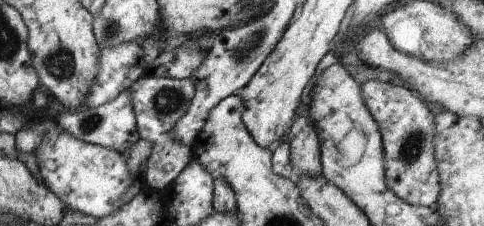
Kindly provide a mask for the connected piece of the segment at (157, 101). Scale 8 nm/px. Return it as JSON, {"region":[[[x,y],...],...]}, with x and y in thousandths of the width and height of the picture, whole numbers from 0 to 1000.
{"region":[[[306,319],[277,354],[267,385],[287,606],[316,642],[295,783],[314,836],[331,845],[353,823],[370,765],[399,708],[395,655],[360,619],[353,571],[388,491],[401,407],[403,376],[393,345],[326,341]]]}

